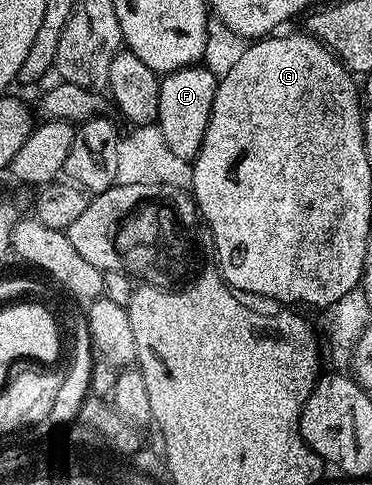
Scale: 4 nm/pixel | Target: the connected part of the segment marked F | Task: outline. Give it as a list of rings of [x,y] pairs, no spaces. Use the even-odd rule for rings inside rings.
[[[196,64],[174,70],[172,74],[162,75],[159,84],[158,128],[174,154],[187,162],[199,155],[199,149],[205,140],[205,128],[209,128],[213,112],[213,96],[219,87],[217,74],[205,67],[206,65]]]

